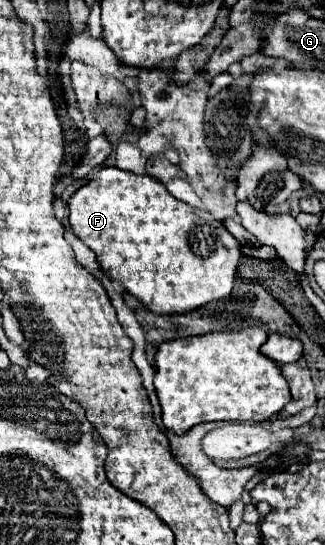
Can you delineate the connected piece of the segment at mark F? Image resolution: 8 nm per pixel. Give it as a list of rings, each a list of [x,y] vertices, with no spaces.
[[[103,167],[69,197],[67,205],[73,233],[95,251],[101,269],[153,313],[187,313],[231,293],[241,257],[239,243],[223,227],[223,223],[215,221],[207,211],[175,199],[161,181],[149,175],[121,171],[117,167]]]

